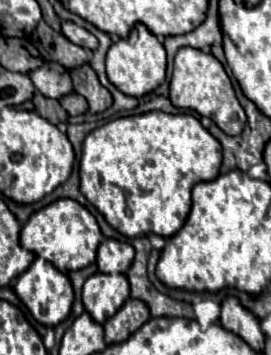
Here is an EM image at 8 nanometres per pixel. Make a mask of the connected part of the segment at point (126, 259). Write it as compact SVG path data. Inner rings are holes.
M104 239L98 247L96 265L102 273L126 273L134 259L134 247L118 239Z

